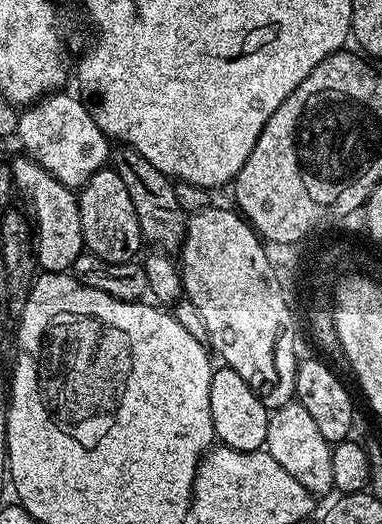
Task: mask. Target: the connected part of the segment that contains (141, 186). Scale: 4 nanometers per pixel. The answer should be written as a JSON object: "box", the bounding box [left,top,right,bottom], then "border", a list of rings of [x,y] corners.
{"box":[110,146,186,246],"border":[[[120,146],[111,153],[110,164],[122,178],[126,190],[130,190],[130,202],[134,202],[134,214],[138,214],[140,235],[147,243],[149,240],[152,246],[160,246],[164,232],[183,233],[186,213],[182,206],[178,206],[176,184],[166,174],[162,174],[162,170],[158,170],[149,157],[138,154],[135,148]]]}

